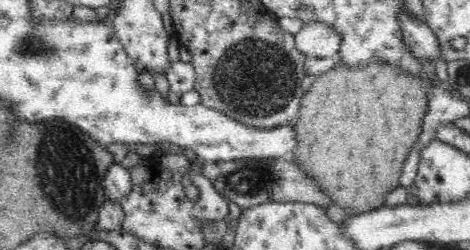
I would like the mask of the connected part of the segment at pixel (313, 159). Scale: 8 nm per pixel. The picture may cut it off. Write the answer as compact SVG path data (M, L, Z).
M375 61L375 63L369 63L362 68L353 68L346 65L344 62L339 62L337 66L329 69L327 73L319 75L301 98L296 118L297 123L295 123L294 127L297 143L295 149L292 151L292 159L296 159L298 166L307 175L310 175L315 183L320 185L320 189L331 198L332 203L342 207L344 211L361 214L381 208L389 193L400 185L400 177L405 160L410 154L414 143L418 140L419 134L423 128L423 119L425 119L425 112L428 108L430 91L437 86L438 83L439 81L431 69L425 69L422 75L409 75L408 71L402 71L402 69L398 69L398 67L393 67L390 63L386 63L386 61Z

